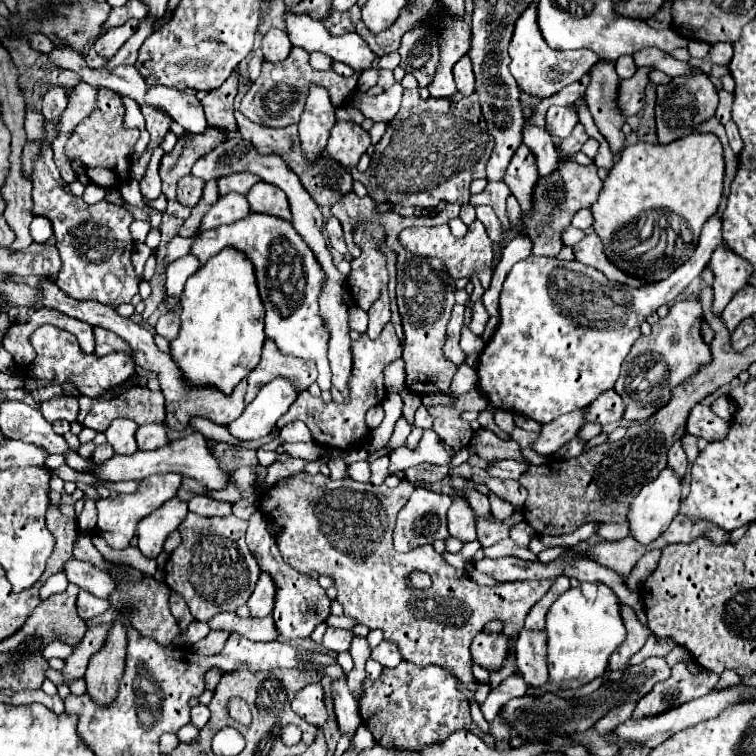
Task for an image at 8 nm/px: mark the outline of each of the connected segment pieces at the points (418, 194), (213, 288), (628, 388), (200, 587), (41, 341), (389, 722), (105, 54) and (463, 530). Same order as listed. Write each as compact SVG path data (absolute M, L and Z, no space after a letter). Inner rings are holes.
M406 89L402 97L402 107L392 123L388 123L384 137L374 145L372 161L364 179L368 195L374 201L388 201L392 205L412 205L412 207L436 207L438 203L458 203L466 205L470 201L470 181L480 179L486 173L486 163L492 153L494 141L486 129L480 103L476 93L466 97L456 93L452 97L428 97L422 99L418 89ZM394 139L402 139L404 145L398 145Z
M232 247L222 249L218 255L212 257L212 261L202 265L196 275L186 281L180 297L180 331L178 337L170 341L172 361L182 371L182 377L184 381L188 381L188 385L214 387L228 395L260 363L264 341L264 305L258 295L254 267L240 251Z
M678 301L670 307L670 313L652 325L648 337L638 337L632 345L628 357L624 359L622 373L614 385L614 391L620 393L624 401L626 421L646 421L652 413L664 407L670 401L672 389L694 377L698 369L712 361L710 347L700 335L702 325L702 305L700 301Z
M188 513L188 517L180 523L178 531L182 535L182 543L166 561L166 585L184 597L196 621L208 623L214 613L236 611L254 591L260 567L246 547L246 527L248 521L234 515L206 519L196 513Z
M42 325L40 329L36 329L32 333L30 343L36 351L36 359L32 363L32 369L28 369L28 379L24 381L24 387L28 391L34 391L38 387L48 387L52 383L64 383L66 379L70 379L80 389L82 395L98 397L106 389L122 385L130 375L136 373L136 367L134 367L134 361L130 359L130 355L126 355L122 351L108 353L106 357L100 357L100 359L94 353L86 355L80 351L76 337L62 331L60 327Z
M402 661L394 669L384 669L378 681L362 683L362 697L358 709L364 725L370 729L374 741L384 749L422 751L428 745L444 743L452 733L464 729L478 735L488 747L496 749L496 739L486 735L470 717L466 697L456 689L460 681L438 665L416 667Z
M130 19L128 23L124 23L122 27L114 27L110 31L106 31L102 37L98 37L98 41L94 43L96 53L102 59L110 59L116 55L116 51L120 49L120 45L124 45L124 41L128 41L128 37L132 37L132 33L136 33L136 25L140 25L138 19Z
M452 497L452 505L448 509L448 531L464 543L476 539L476 517L468 501L462 497Z

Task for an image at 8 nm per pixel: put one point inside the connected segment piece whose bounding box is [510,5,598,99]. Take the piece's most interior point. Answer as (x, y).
(540, 71)

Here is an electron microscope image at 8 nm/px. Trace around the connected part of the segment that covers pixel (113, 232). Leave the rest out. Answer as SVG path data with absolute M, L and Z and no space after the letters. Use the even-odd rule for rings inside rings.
M26 107L27 140L43 145L39 158L32 169L32 199L34 199L34 215L44 215L52 221L56 247L62 259L62 271L58 273L56 285L72 299L92 299L102 305L118 307L122 303L130 303L130 299L138 293L140 277L134 271L130 261L134 239L130 235L132 213L126 207L112 205L108 201L100 201L96 205L84 203L80 197L74 197L68 183L62 181L58 167L54 165L53 150L50 144L44 144L46 136L44 117L40 111Z

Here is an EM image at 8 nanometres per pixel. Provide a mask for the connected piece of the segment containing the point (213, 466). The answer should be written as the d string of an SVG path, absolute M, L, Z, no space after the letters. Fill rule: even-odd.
M198 431L178 439L174 443L168 443L166 447L156 449L156 451L138 451L128 457L114 455L110 461L98 465L98 469L94 471L94 475L104 481L126 481L126 479L142 481L144 477L150 477L156 473L180 473L184 477L192 477L192 479L200 481L206 489L218 489L218 491L230 483L230 475L226 475L220 469L220 465L216 463L216 457L210 453L210 449L206 445L204 435Z

